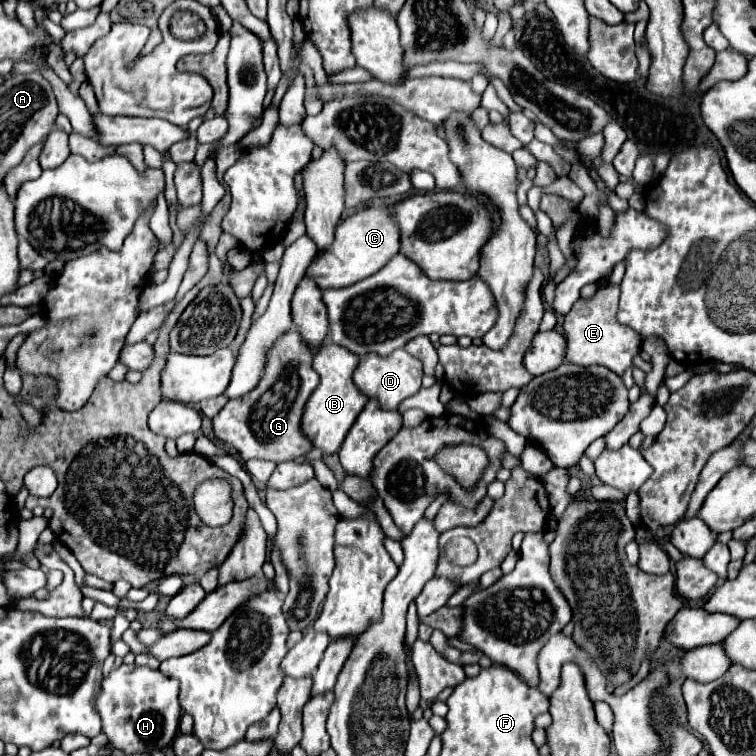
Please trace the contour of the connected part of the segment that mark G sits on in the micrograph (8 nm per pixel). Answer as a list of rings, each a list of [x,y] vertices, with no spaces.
[[[290,330],[288,334],[280,336],[272,348],[260,386],[256,386],[256,390],[244,398],[228,400],[228,404],[212,418],[214,436],[236,448],[244,460],[258,458],[272,460],[276,464],[296,460],[314,448],[304,436],[300,420],[304,406],[318,384],[320,376],[312,368],[312,350],[302,342],[296,330]]]

